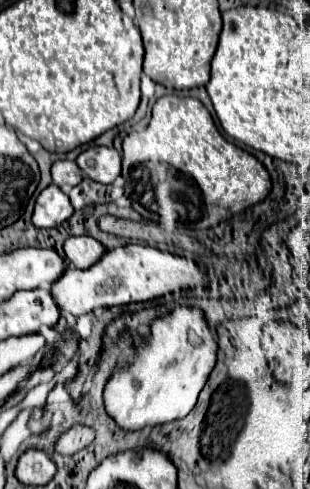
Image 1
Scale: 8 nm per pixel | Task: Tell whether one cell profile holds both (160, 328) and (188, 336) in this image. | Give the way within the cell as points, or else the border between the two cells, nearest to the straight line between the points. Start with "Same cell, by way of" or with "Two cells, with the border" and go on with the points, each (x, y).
Same cell, by way of (174, 334)

